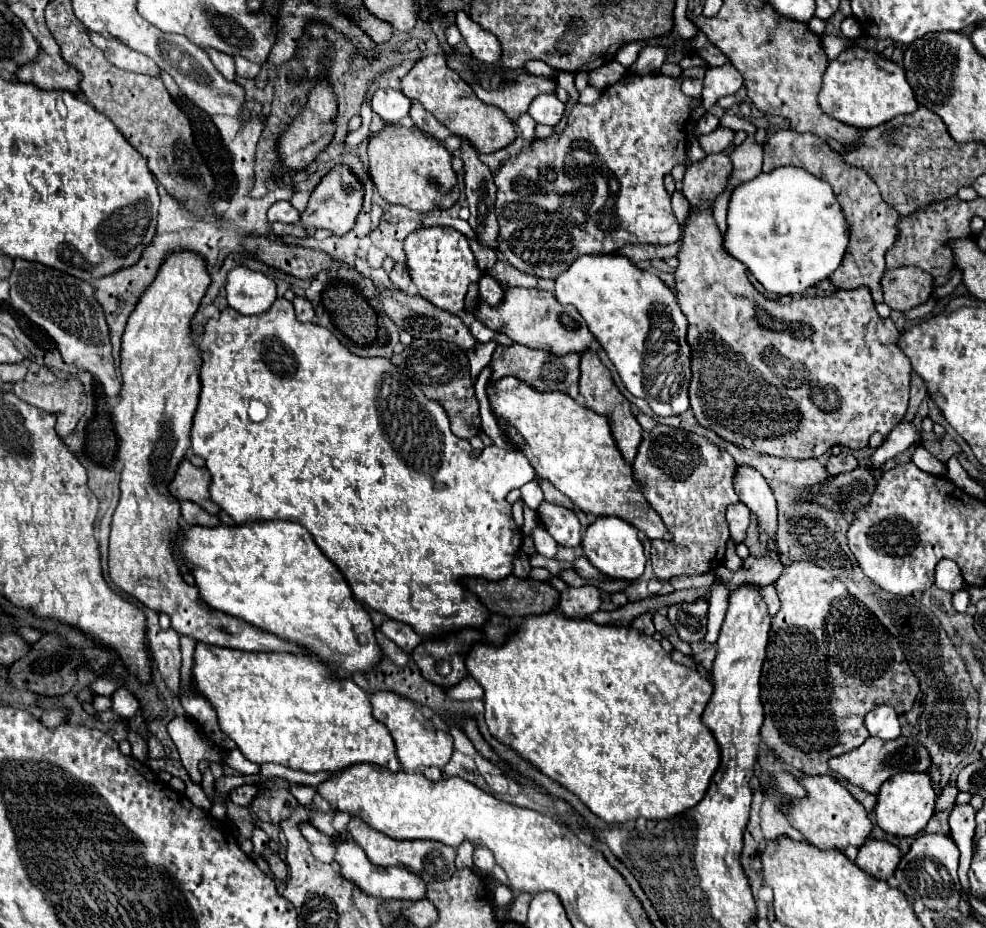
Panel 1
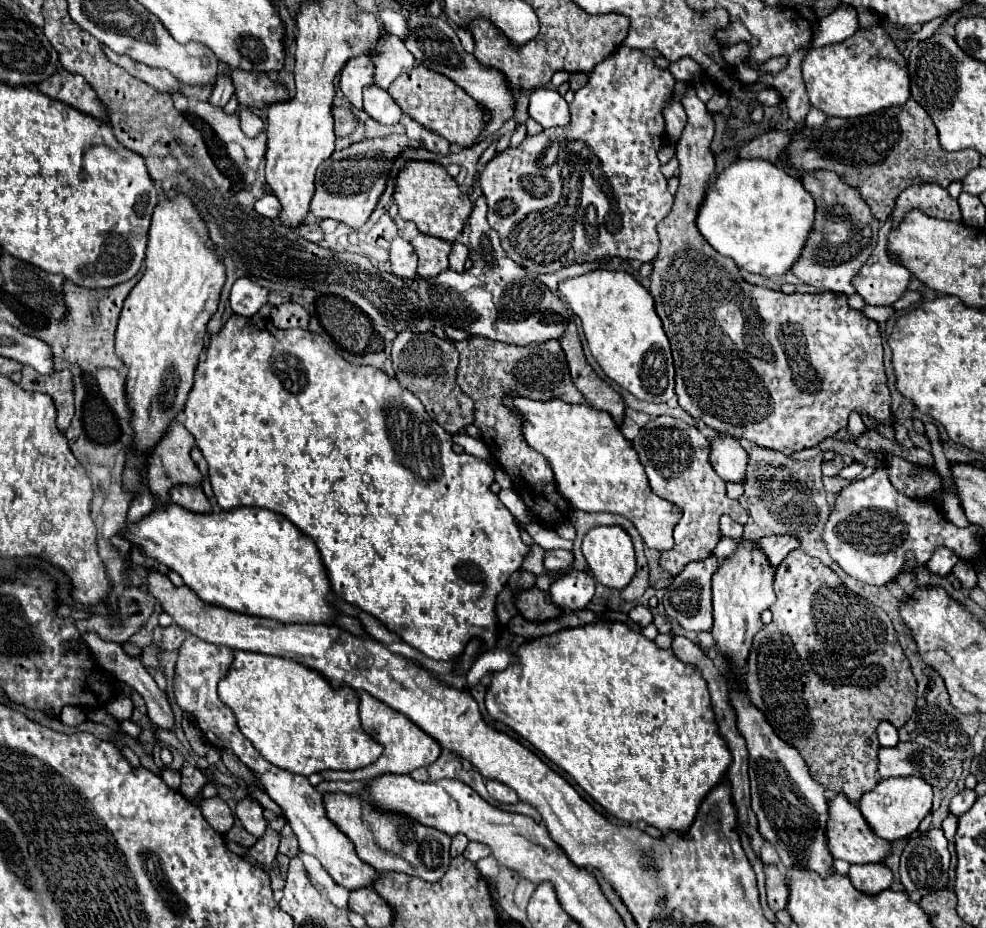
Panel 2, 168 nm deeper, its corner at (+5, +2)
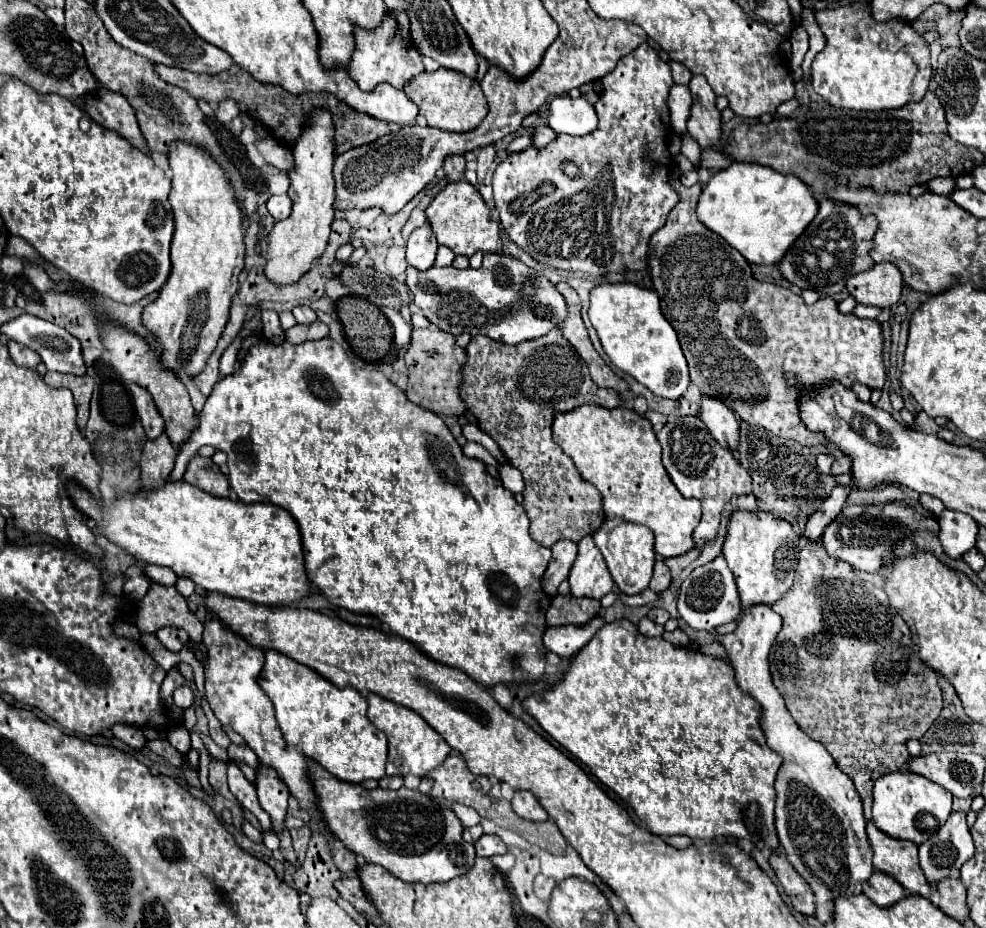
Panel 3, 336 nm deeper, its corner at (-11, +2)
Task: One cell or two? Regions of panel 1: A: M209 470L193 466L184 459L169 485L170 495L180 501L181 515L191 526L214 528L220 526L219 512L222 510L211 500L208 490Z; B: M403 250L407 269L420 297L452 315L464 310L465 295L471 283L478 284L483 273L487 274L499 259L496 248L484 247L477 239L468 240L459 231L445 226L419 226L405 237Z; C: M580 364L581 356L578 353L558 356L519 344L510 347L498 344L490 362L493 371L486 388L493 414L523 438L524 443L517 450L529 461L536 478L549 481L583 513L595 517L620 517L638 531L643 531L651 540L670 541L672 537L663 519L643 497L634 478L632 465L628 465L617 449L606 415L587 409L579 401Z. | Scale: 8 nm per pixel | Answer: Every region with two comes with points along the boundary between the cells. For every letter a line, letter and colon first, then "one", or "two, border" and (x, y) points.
A: two, border (180, 501), (183, 499), (191, 500), (217, 516)
B: two, border (469, 240), (469, 248), (482, 273)
C: two, border (490, 379), (497, 379), (506, 375), (515, 376), (538, 390), (558, 390), (578, 401)

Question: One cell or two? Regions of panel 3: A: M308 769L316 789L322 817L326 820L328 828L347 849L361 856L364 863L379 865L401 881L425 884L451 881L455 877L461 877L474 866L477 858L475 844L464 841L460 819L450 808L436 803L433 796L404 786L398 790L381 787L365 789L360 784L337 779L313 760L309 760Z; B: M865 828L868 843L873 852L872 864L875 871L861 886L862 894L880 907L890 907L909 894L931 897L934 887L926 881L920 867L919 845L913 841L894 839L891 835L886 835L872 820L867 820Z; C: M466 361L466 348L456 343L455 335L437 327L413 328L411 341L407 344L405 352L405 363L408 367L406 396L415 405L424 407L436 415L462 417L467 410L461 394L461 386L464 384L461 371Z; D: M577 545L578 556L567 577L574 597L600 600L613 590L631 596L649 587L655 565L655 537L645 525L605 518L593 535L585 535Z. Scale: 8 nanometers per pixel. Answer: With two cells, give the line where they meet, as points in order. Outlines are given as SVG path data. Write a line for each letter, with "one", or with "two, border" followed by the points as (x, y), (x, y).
A: one
B: two, border (875, 870), (890, 875), (908, 894)
C: one
D: two, border (593, 535), (592, 540), (599, 550), (609, 574), (613, 578), (616, 589)

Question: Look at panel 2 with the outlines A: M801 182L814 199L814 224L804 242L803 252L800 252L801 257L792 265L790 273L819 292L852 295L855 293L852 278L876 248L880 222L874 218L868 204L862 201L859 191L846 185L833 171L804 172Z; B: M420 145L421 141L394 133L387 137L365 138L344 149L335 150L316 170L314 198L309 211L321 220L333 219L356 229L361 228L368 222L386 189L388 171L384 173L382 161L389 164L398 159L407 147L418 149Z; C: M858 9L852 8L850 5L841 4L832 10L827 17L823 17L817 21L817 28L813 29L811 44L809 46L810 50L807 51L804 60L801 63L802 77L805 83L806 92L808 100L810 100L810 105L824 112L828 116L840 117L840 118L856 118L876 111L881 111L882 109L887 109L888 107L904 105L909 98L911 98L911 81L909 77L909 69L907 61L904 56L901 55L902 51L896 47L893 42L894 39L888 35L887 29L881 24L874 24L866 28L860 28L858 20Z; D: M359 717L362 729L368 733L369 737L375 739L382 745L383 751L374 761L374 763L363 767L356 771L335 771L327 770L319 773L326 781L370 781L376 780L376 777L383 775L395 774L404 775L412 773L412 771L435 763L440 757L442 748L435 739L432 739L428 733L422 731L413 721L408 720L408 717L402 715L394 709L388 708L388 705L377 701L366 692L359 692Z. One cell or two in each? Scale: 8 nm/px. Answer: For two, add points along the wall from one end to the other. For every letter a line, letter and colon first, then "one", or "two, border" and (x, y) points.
A: one
B: one
C: two, border (859, 28), (840, 42), (810, 49)
D: one

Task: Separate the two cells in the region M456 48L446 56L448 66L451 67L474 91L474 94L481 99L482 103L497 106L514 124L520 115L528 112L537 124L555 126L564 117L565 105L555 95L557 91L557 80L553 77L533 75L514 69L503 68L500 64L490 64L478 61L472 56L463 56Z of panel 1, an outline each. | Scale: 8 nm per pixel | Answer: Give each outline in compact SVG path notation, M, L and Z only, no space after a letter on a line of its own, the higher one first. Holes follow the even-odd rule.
M457 47L451 48L450 54L446 56L448 66L461 75L482 103L497 106L514 124L520 115L528 112L529 104L535 97L541 94L555 94L557 91L557 80L553 77L533 75L524 69L514 71L514 69L503 68L500 64L484 63L472 56L463 56L457 50Z
M541 94L528 107L528 114L537 124L555 126L564 117L565 105L555 94Z

